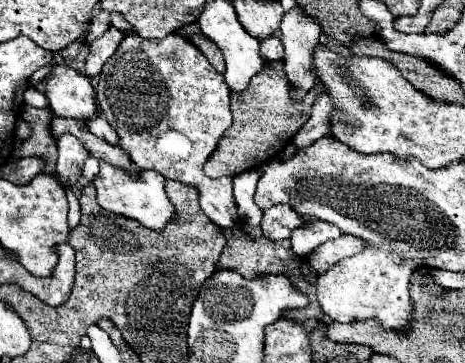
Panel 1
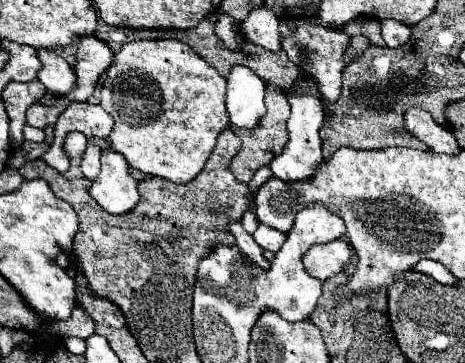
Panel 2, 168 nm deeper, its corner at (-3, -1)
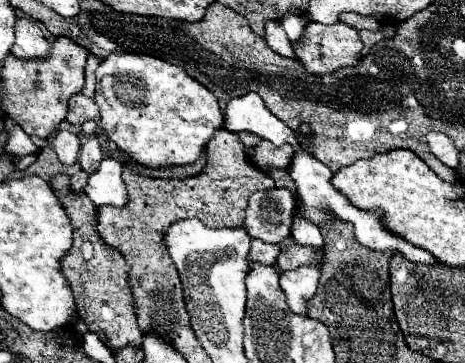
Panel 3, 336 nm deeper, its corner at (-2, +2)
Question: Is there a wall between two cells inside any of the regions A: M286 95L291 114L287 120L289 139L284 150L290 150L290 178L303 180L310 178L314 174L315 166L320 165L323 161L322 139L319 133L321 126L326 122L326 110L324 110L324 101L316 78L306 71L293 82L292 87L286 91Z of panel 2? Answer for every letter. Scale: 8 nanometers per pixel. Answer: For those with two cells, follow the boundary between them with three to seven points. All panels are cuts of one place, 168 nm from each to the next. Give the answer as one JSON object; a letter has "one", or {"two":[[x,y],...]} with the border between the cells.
{"A":"one"}

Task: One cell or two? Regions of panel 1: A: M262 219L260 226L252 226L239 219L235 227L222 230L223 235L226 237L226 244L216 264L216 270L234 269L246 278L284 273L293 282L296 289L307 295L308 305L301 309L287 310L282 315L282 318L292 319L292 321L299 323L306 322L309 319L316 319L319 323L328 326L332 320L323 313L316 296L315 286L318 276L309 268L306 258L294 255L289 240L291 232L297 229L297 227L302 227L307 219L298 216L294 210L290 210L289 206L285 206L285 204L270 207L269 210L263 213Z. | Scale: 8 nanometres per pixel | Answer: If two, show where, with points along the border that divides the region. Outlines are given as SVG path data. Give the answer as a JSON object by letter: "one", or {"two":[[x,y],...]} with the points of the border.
{"A":{"two":[[260,226],[260,231],[270,240],[288,238]]}}

